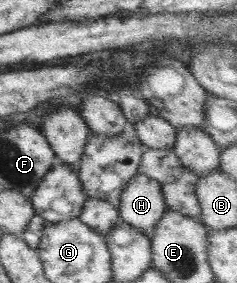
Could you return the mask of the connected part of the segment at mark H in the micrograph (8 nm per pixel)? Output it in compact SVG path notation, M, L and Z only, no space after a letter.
M137 172L122 190L119 200L120 220L138 228L151 239L166 208L161 184Z

